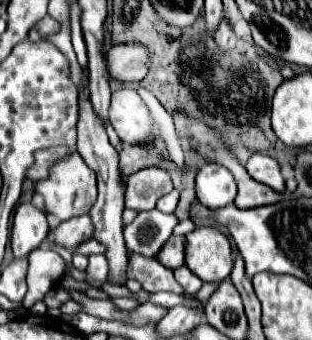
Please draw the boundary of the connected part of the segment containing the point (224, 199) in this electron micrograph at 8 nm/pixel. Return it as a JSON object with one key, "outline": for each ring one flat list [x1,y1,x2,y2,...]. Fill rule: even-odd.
{"outline":[[218,163,204,165,196,175,196,195,208,209,222,209,236,199,236,183,230,171]]}

